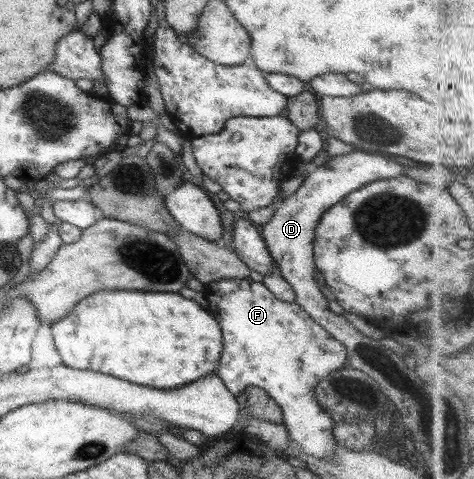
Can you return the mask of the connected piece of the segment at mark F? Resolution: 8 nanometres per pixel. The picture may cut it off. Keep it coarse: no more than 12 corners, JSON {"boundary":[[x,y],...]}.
{"boundary":[[263,284],[204,286],[231,395],[267,392],[288,453],[336,448],[315,399],[346,349]]}

